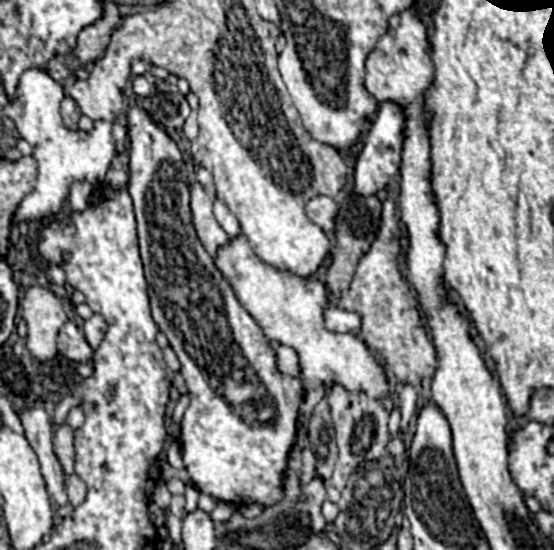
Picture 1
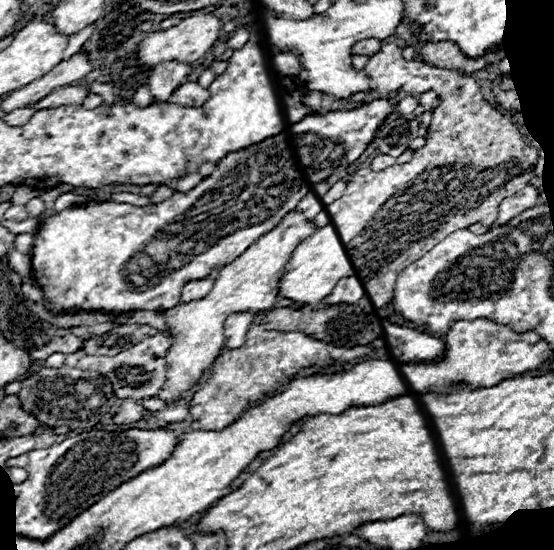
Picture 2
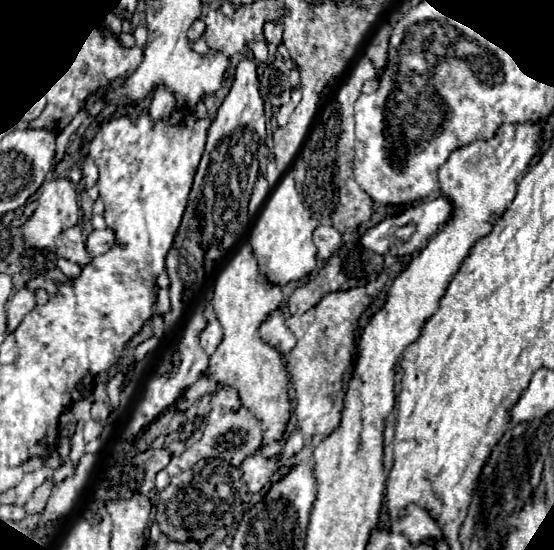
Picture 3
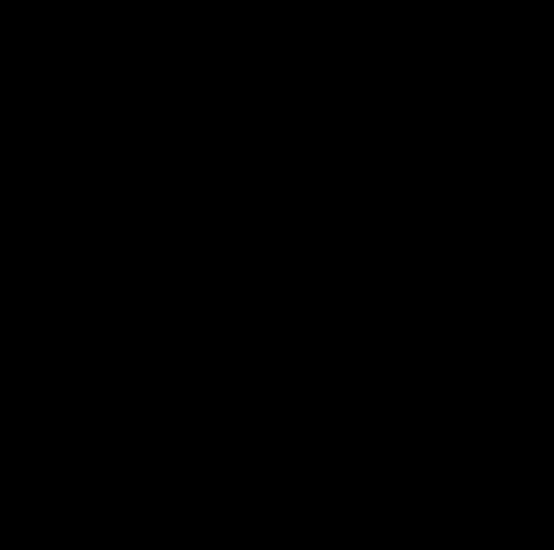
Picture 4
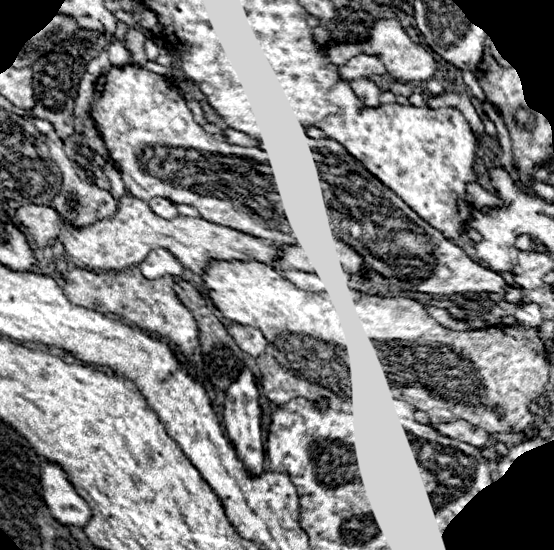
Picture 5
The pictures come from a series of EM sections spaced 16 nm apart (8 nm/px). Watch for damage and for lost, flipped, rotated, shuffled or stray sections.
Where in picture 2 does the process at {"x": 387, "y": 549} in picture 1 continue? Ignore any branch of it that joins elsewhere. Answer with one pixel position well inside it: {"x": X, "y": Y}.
{"x": 13, "y": 422}

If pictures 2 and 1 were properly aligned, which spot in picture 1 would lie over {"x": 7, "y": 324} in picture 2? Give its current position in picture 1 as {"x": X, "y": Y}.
{"x": 278, "y": 544}

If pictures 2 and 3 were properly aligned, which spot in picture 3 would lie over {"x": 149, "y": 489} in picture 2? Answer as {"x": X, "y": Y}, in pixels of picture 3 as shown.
{"x": 328, "y": 524}

